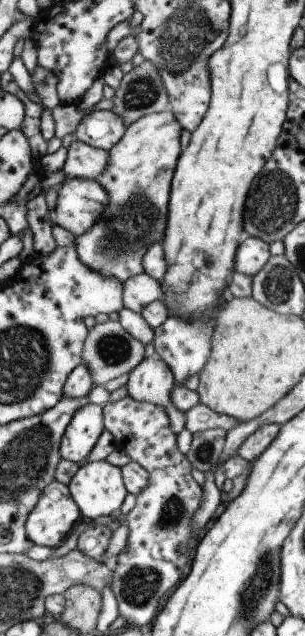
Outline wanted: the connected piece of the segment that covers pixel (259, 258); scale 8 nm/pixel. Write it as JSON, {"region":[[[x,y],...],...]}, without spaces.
{"region":[[[250,235],[240,245],[236,257],[236,271],[253,277],[266,266],[270,258],[270,244],[263,238]]]}

